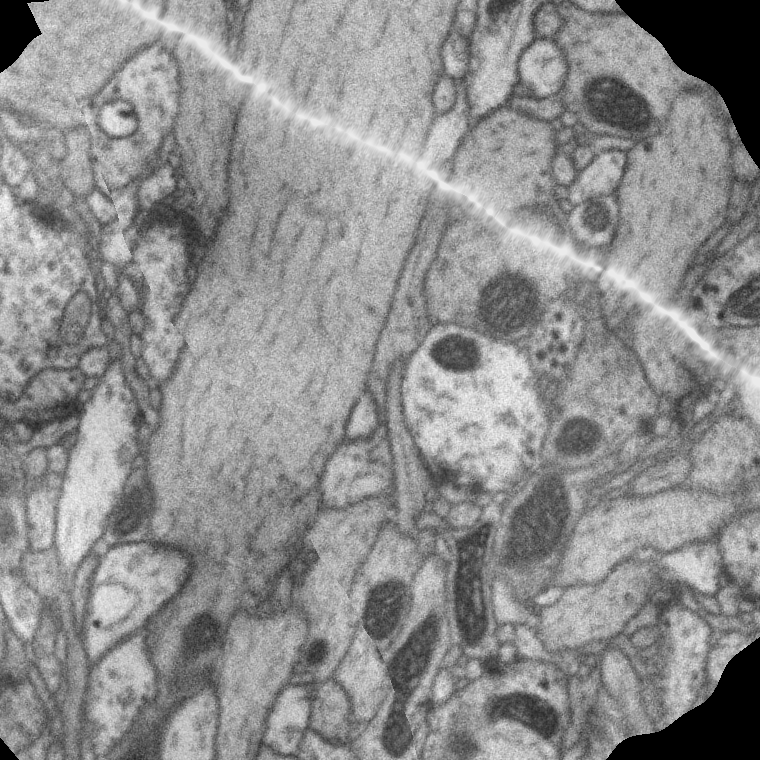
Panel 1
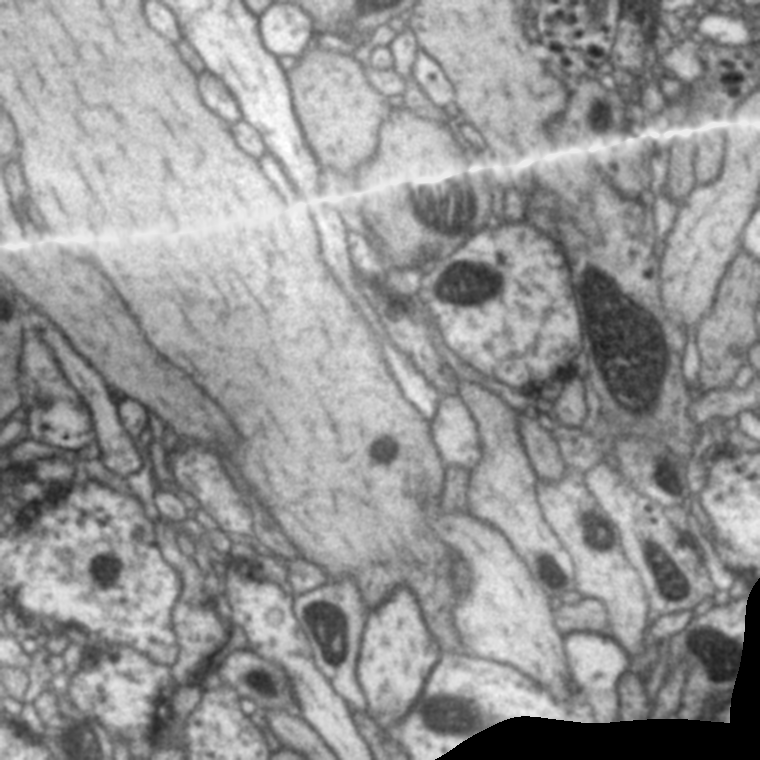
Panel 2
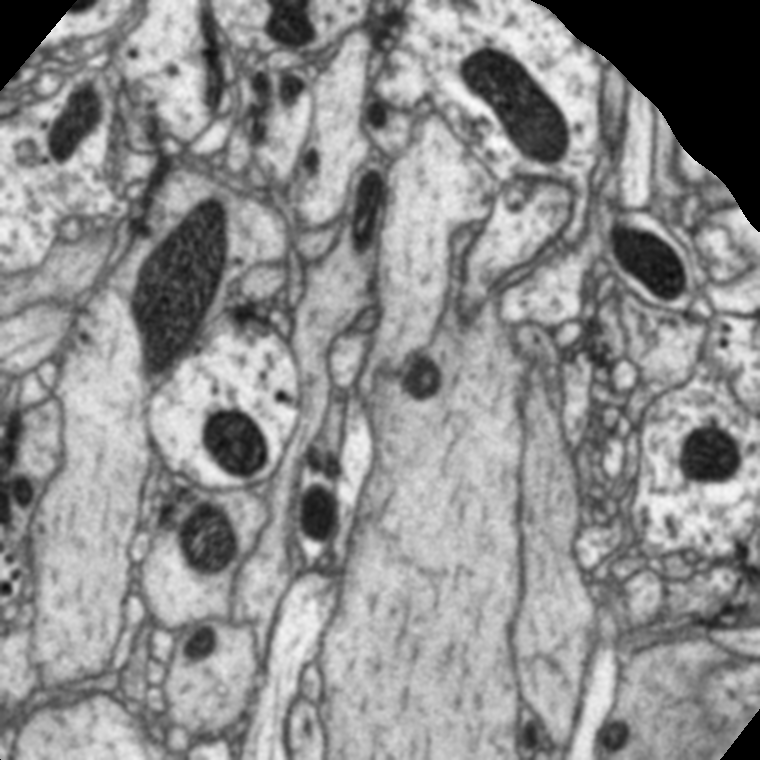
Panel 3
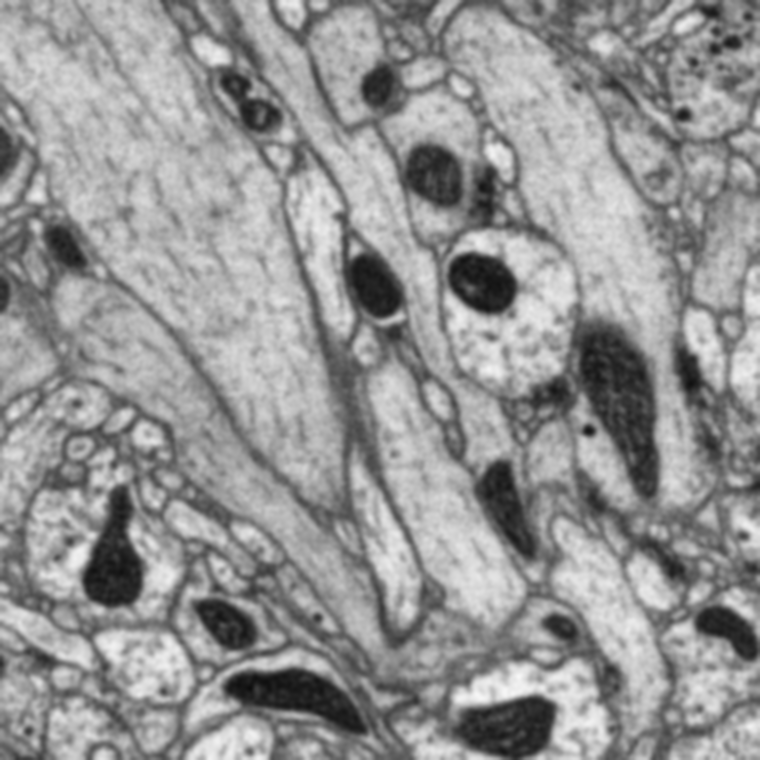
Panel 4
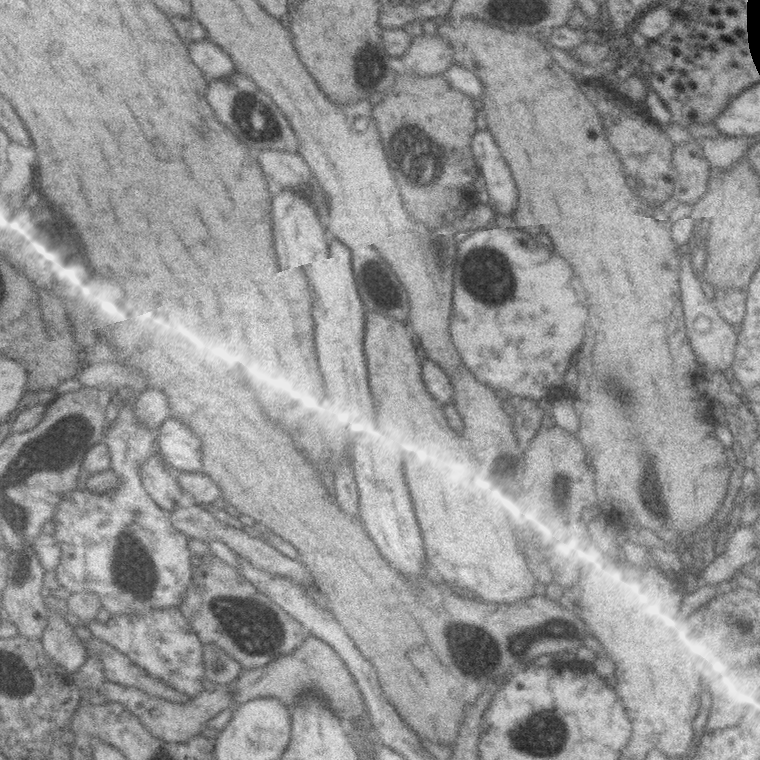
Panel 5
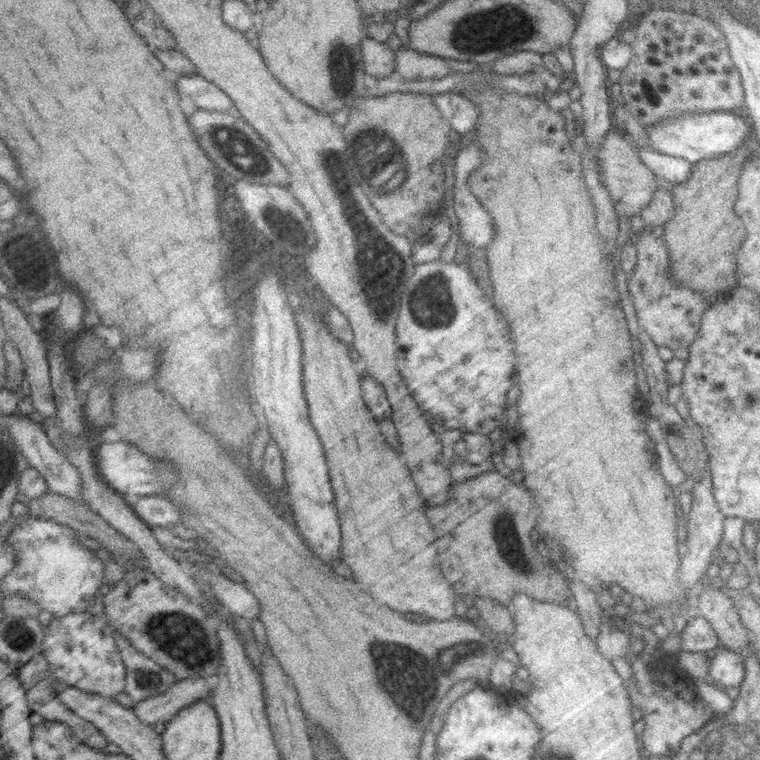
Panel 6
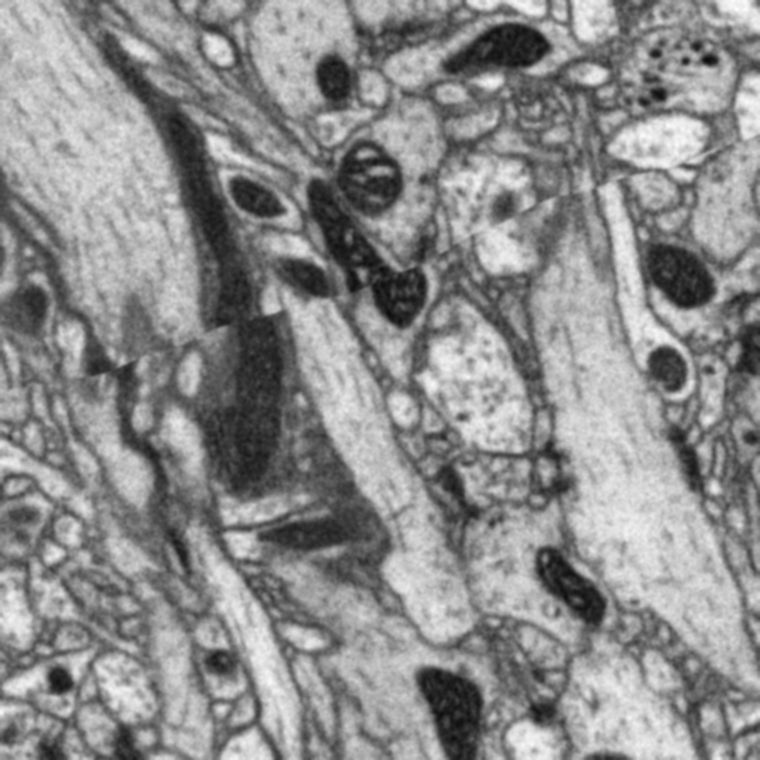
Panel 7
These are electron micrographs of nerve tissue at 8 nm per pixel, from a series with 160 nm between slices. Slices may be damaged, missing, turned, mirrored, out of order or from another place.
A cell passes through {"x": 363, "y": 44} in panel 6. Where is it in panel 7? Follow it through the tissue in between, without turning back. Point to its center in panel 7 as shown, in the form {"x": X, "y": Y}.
{"x": 374, "y": 90}

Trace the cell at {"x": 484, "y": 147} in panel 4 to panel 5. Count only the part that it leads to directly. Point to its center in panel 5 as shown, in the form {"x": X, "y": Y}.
{"x": 502, "y": 196}

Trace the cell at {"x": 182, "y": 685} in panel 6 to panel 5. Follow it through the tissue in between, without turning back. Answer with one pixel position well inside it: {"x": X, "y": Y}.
{"x": 168, "y": 722}

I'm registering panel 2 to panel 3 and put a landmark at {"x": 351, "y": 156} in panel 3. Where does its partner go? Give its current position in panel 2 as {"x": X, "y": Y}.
{"x": 578, "y": 574}

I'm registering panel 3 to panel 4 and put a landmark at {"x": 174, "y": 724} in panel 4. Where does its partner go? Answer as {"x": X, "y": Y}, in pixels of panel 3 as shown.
{"x": 751, "y": 298}

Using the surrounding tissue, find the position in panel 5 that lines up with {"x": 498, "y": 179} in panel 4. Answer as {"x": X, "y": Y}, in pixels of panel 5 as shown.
{"x": 482, "y": 177}

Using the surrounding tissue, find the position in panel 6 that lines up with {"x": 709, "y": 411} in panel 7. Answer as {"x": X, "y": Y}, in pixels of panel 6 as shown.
{"x": 681, "y": 405}

